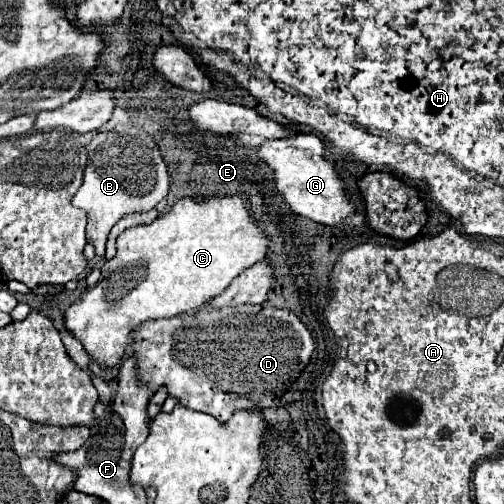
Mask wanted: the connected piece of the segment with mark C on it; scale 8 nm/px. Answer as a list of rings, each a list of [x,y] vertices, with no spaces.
[[[238,196],[212,198],[208,202],[180,198],[170,212],[160,214],[152,224],[132,226],[118,236],[116,256],[102,266],[100,282],[88,288],[80,300],[70,304],[64,314],[64,326],[76,340],[80,340],[90,360],[104,364],[106,368],[114,368],[122,362],[124,350],[128,342],[132,342],[132,332],[138,326],[150,320],[200,310],[208,300],[222,294],[242,270],[262,260],[266,246],[266,236],[250,218]]]

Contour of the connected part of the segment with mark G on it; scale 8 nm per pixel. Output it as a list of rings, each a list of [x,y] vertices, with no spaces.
[[[298,134],[290,138],[264,140],[256,148],[256,158],[262,160],[274,172],[274,184],[292,212],[306,216],[320,224],[340,224],[354,214],[354,206],[346,196],[346,188],[340,182],[334,166],[324,158],[324,142],[316,134]]]

